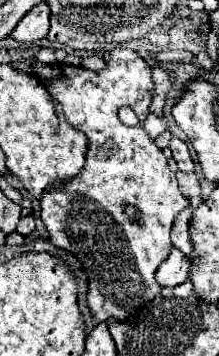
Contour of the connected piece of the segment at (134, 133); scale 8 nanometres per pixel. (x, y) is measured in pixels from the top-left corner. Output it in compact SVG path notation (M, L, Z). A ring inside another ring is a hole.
M115 47L115 49L107 51L105 54L105 62L106 69L103 69L103 71L91 71L91 69L71 67L71 65L69 65L69 75L65 75L65 71L61 69L61 65L43 65L43 63L39 63L39 61L33 65L33 67L35 67L35 75L45 83L45 87L47 87L47 91L53 95L53 99L57 99L57 101L61 103L67 123L69 123L71 127L83 131L83 133L87 135L87 139L89 139L87 163L85 163L83 173L79 173L79 175L75 177L75 181L65 183L65 185L57 185L57 189L51 189L49 193L45 193L45 197L41 199L41 219L43 219L43 223L45 223L45 229L47 229L47 233L49 233L51 243L53 243L55 247L59 247L59 249L65 249L65 251L73 253L73 255L81 261L81 267L83 267L83 271L85 271L85 275L87 275L87 307L91 309L93 319L95 319L97 323L107 323L109 319L113 319L113 321L127 321L131 315L135 315L137 311L141 311L149 301L153 301L153 299L161 293L161 285L155 281L155 271L157 271L157 267L167 259L167 255L171 253L173 243L171 243L171 239L169 239L169 233L171 233L171 227L173 227L175 217L177 217L183 209L189 207L189 201L181 195L181 191L179 191L179 187L177 187L175 173L167 167L167 159L165 159L163 151L153 143L153 139L151 139L151 137L145 133L145 129L143 129L143 121L147 119L147 115L149 115L149 105L151 105L151 101L153 101L153 97L155 97L155 83L153 83L153 77L151 77L151 67L147 65L147 61L145 61L137 51L127 49L127 47ZM123 105L127 105L127 107L131 107L131 109L135 111L135 115L139 117L139 125L135 125L135 127L125 127L125 125L119 121L117 111L119 111ZM125 205L133 205L133 207L137 209L137 217L135 217L135 219L131 219L131 217L125 213Z

